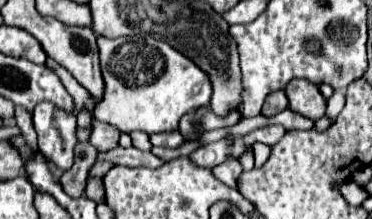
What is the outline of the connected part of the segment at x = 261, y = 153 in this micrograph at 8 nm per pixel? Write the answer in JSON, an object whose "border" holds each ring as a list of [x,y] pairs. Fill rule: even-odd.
{"border":[[[257,143],[253,147],[254,159],[256,168],[261,167],[269,158],[270,147],[261,143]]]}

